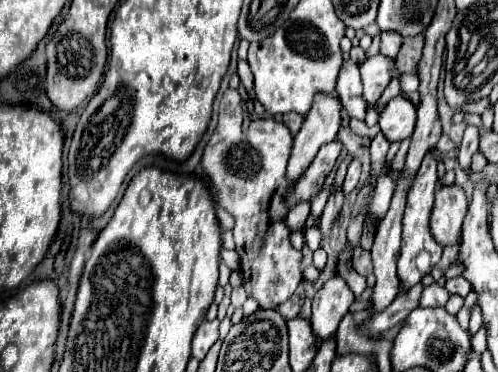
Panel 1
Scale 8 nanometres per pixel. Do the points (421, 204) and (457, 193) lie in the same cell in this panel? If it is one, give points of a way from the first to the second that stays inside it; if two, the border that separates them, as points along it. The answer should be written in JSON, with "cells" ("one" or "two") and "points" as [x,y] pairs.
{"cells":"two","points":[[439,186],[436,189],[434,195],[434,204],[430,217],[430,229],[433,238],[439,244],[441,244],[441,246],[444,247]]}

